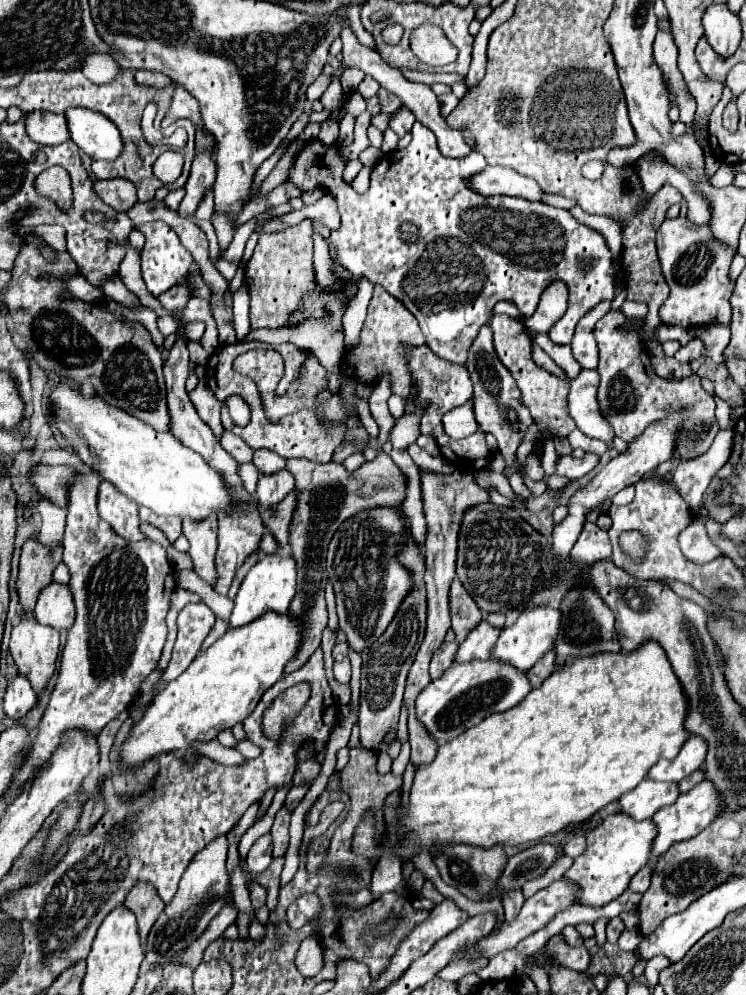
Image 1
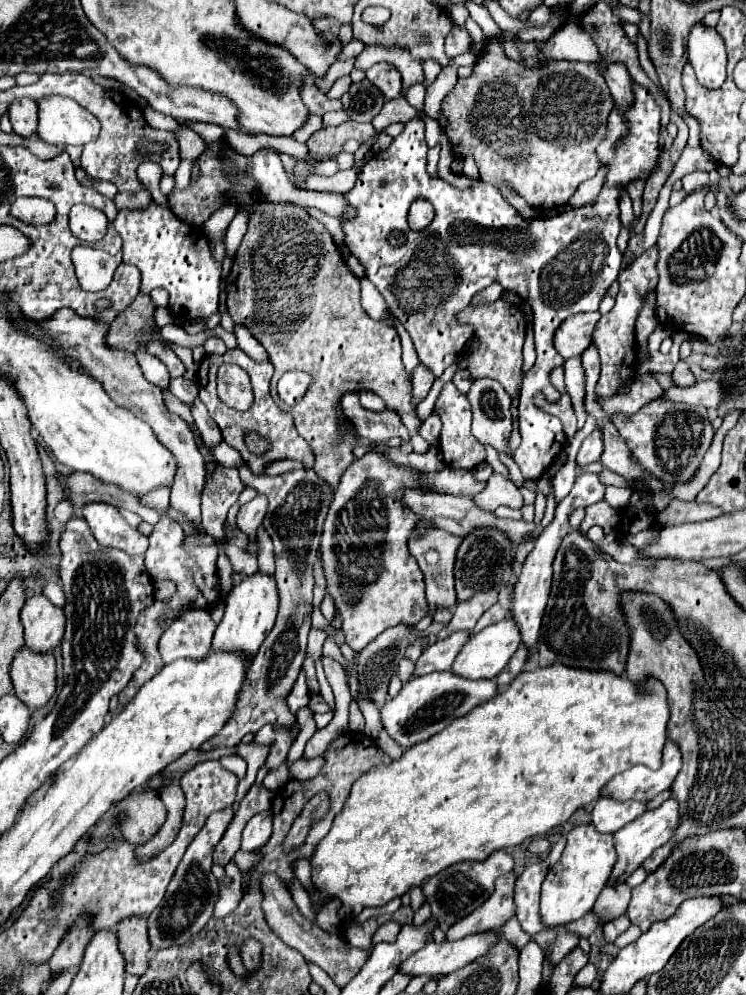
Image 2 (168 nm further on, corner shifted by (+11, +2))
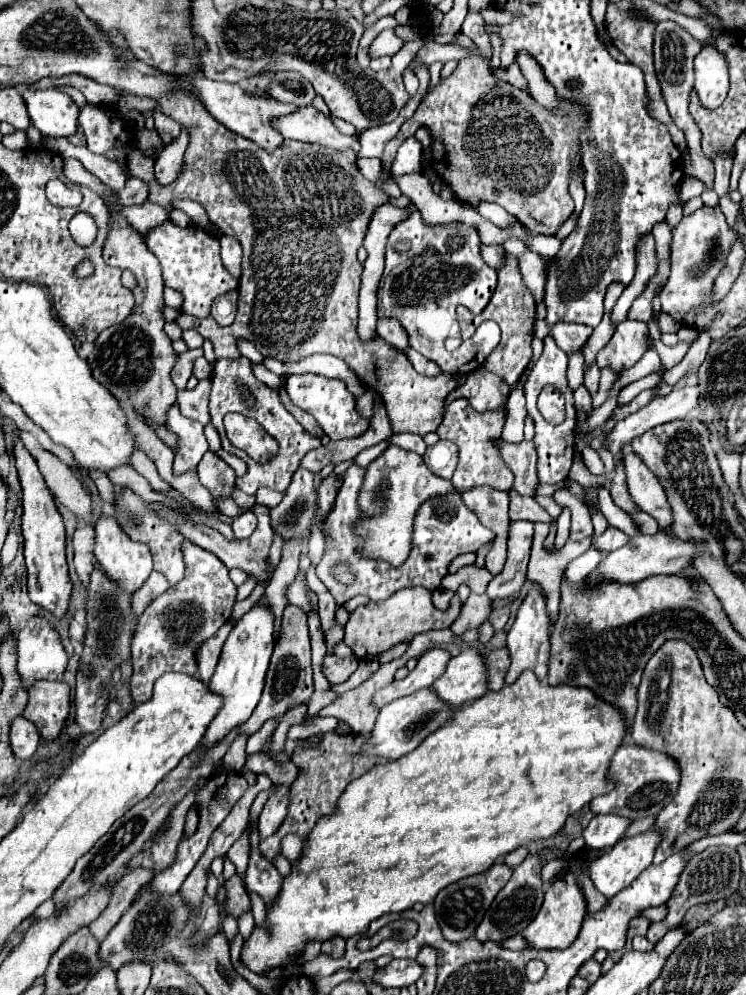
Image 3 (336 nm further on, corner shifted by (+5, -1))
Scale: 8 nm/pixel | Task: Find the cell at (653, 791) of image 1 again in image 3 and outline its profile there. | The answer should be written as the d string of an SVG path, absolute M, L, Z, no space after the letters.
M599 814L583 830L583 840L589 848L611 848L623 836L629 824L629 818L621 818L615 814Z

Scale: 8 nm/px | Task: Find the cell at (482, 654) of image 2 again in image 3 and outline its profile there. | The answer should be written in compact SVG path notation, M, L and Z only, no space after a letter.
M465 648L461 654L449 660L447 668L431 686L431 690L447 706L453 706L457 710L487 692L487 668L479 650Z

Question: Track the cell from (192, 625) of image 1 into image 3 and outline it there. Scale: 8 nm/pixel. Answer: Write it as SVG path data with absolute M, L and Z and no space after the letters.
M227 622L225 626L219 628L219 632L209 638L203 648L199 650L199 680L203 680L205 684L209 684L213 672L215 672L215 666L219 662L219 654L221 654L221 648L223 648L223 642L227 640L227 634L231 632L231 622Z

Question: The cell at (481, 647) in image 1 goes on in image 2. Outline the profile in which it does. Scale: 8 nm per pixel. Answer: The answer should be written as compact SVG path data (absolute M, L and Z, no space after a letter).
M457 631L441 641L427 645L419 661L415 663L415 677L449 669L453 665L453 659L457 657L457 651L461 651L461 645L467 643L469 635L471 635L469 631Z

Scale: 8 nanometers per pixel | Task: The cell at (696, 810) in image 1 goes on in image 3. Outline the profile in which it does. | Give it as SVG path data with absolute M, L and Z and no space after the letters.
M647 830L647 832L643 832L643 834L635 836L635 838L625 838L625 840L617 842L609 852L605 852L601 858L597 858L589 868L589 876L591 876L593 884L595 884L595 888L607 900L611 900L617 892L627 888L647 866L651 866L657 844L659 844L659 834L655 834L651 830Z

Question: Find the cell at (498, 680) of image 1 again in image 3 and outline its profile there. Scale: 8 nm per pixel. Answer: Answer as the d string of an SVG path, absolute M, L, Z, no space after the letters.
M429 688L403 696L379 710L373 732L357 756L379 756L385 760L399 760L413 752L431 732L443 726L453 716L453 712L455 710L445 706Z

